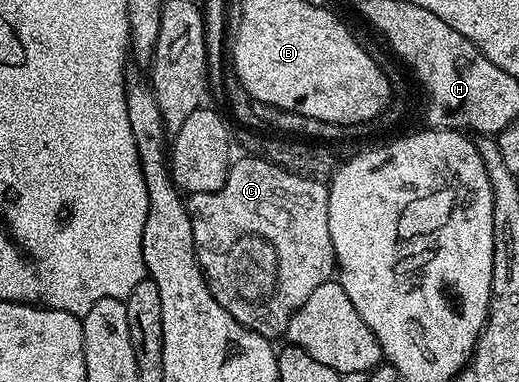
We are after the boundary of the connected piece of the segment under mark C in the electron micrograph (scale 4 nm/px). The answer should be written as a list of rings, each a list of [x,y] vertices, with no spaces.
[[[243,155],[240,161],[239,158],[232,160],[231,170],[227,173],[225,183],[220,189],[208,193],[193,193],[186,198],[187,214],[193,227],[195,254],[206,276],[209,291],[213,295],[213,299],[217,299],[217,303],[221,303],[221,307],[225,307],[225,311],[229,311],[229,315],[233,315],[233,319],[237,319],[237,323],[241,323],[246,329],[252,329],[254,333],[260,333],[261,336],[268,339],[275,339],[278,333],[280,336],[286,330],[291,314],[302,307],[305,299],[309,299],[309,295],[313,295],[313,291],[317,291],[317,287],[321,287],[321,283],[330,281],[336,276],[337,266],[333,251],[333,239],[329,235],[327,190],[328,186],[324,182],[302,177],[299,173],[291,173],[287,169],[269,163],[263,157]]]

